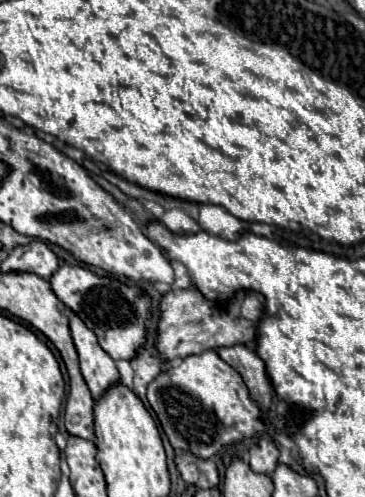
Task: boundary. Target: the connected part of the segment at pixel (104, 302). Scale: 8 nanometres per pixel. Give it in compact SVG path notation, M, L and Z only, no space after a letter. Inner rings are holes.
M59 266L57 272L49 278L51 290L57 294L57 298L73 312L77 314L87 328L91 328L97 338L99 338L99 346L113 358L113 360L131 360L135 356L135 352L143 346L145 342L145 320L149 318L149 296L143 294L139 288L129 286L119 282L117 278L99 278L93 272L89 272L83 266Z

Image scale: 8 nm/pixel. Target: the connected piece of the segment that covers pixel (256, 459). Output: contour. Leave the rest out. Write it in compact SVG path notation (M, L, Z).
M259 438L257 444L249 448L249 466L257 474L273 474L277 468L279 450L271 438Z

